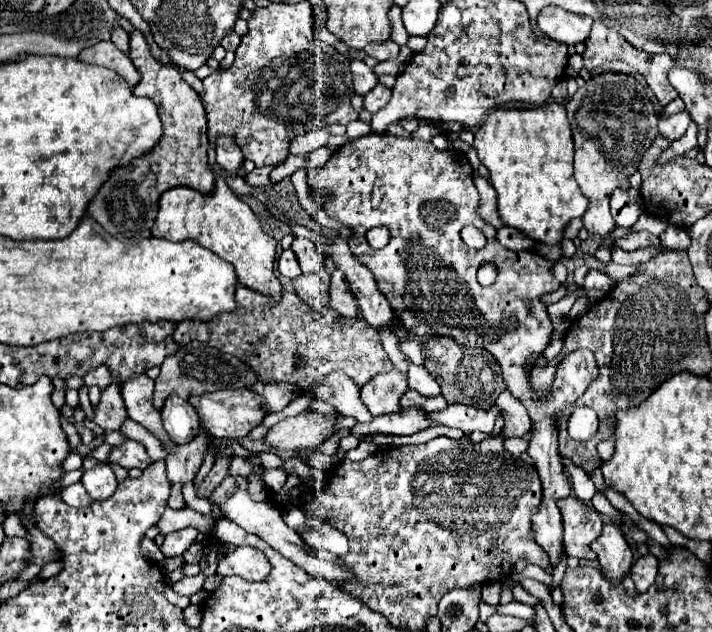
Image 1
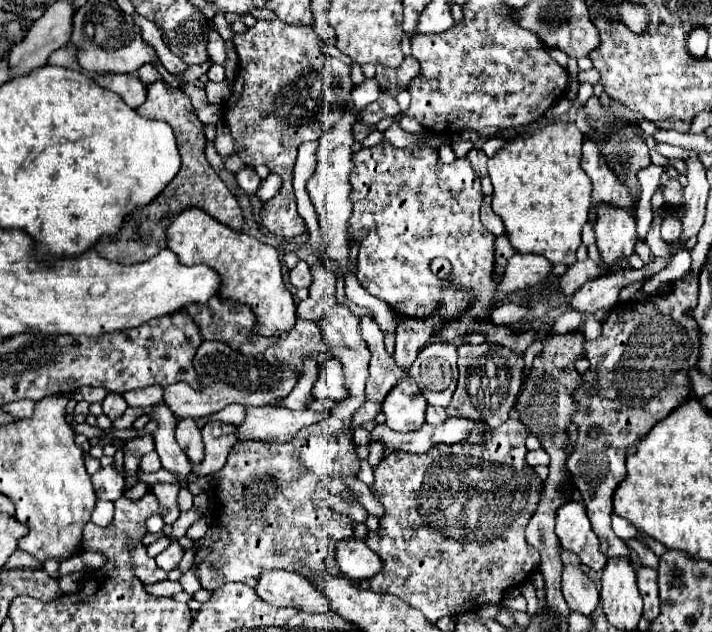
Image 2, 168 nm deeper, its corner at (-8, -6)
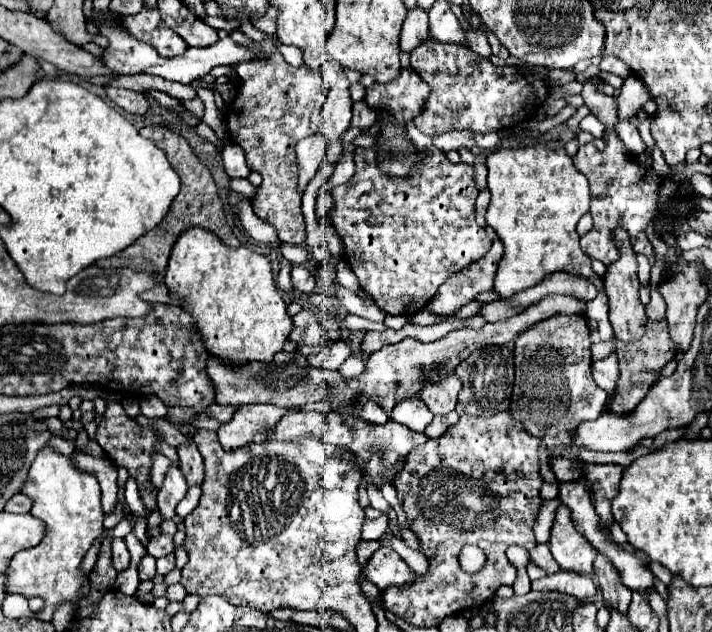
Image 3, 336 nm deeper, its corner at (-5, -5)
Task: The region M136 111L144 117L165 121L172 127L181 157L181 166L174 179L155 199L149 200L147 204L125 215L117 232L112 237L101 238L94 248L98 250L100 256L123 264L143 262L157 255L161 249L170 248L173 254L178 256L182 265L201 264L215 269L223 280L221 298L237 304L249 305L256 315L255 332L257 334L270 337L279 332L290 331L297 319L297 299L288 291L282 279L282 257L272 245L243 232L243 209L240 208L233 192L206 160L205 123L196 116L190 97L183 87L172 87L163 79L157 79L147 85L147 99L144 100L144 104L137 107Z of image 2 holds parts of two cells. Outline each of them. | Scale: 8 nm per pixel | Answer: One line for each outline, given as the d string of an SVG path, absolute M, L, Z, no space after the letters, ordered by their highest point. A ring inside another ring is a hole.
M157 79L157 81L147 85L147 99L144 100L144 104L137 107L136 111L144 117L165 121L172 127L181 157L181 166L174 179L155 199L149 200L147 204L143 204L125 215L121 226L112 237L101 238L101 241L95 244L94 248L98 250L100 256L123 264L151 259L161 249L167 248L165 232L169 218L186 207L199 207L234 231L243 232L243 209L240 208L233 192L206 160L205 123L202 123L200 118L196 116L192 100L183 87L172 87L163 79Z
M199 207L183 208L169 218L165 242L182 265L201 264L215 269L223 280L221 298L249 305L256 315L257 334L270 337L294 327L297 299L286 288L282 279L282 257L272 245L245 232L234 231Z

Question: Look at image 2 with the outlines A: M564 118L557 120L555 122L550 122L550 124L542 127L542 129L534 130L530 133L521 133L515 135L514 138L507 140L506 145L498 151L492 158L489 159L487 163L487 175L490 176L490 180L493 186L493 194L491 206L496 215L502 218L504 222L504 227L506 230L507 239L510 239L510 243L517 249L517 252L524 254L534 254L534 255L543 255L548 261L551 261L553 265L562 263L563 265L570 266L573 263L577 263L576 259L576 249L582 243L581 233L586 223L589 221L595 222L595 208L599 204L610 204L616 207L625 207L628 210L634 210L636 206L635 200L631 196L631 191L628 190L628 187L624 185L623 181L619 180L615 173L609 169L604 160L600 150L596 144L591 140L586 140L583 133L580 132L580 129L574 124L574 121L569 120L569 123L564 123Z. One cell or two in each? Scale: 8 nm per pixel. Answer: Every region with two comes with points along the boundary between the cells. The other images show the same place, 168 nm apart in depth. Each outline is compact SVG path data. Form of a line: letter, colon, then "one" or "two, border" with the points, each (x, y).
A: two, border (585, 139), (581, 147), (580, 165), (592, 186), (588, 213), (589, 220)

